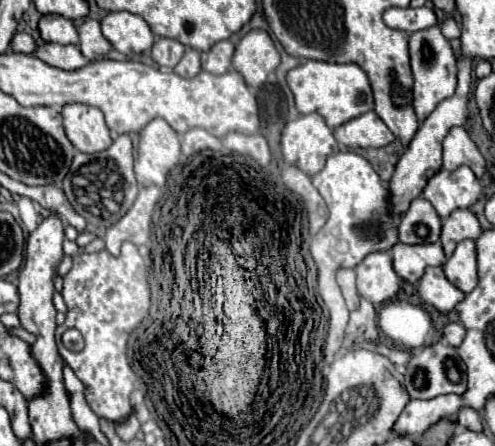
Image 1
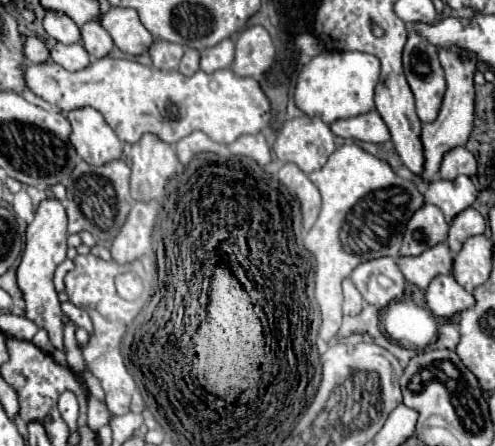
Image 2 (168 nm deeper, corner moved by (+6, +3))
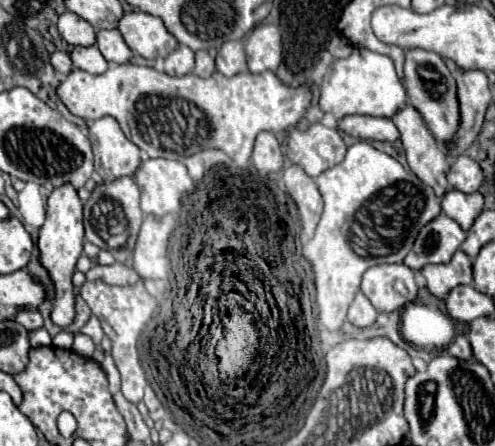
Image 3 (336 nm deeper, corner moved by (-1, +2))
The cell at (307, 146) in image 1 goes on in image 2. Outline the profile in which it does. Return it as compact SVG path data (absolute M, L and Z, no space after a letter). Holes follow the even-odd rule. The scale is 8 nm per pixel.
M303 115L285 121L273 149L283 163L295 163L301 171L311 173L321 169L335 151L335 135L321 119Z

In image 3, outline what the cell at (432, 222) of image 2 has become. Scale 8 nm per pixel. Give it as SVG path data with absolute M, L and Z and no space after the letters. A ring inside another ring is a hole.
M440 214L420 230L404 264L412 270L422 270L426 264L446 264L464 240L466 232L452 218Z

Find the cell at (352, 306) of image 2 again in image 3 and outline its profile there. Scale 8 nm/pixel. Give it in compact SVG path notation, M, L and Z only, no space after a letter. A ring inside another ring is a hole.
M358 292L352 306L350 306L350 310L348 310L348 320L358 328L368 328L368 326L374 324L376 316L378 316L378 312L370 304L370 300L362 292Z

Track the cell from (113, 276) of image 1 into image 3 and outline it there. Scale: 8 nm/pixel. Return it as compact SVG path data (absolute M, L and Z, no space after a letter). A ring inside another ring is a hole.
M86 280L84 286L80 288L80 296L88 302L88 306L92 308L94 316L98 316L98 320L104 326L104 332L108 334L108 338L114 342L112 344L112 356L114 362L122 374L122 392L130 402L140 402L144 396L144 388L148 386L144 368L140 364L140 356L138 356L138 338L142 334L142 330L146 328L152 310L156 306L156 300L146 292L144 284L138 282L136 286L108 286L100 280L90 282Z

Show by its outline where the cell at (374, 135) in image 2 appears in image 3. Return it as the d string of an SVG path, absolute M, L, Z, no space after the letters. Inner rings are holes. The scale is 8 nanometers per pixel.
M344 116L338 122L338 128L344 130L348 136L358 140L388 140L394 142L400 138L398 128L390 118L376 118L376 116Z

